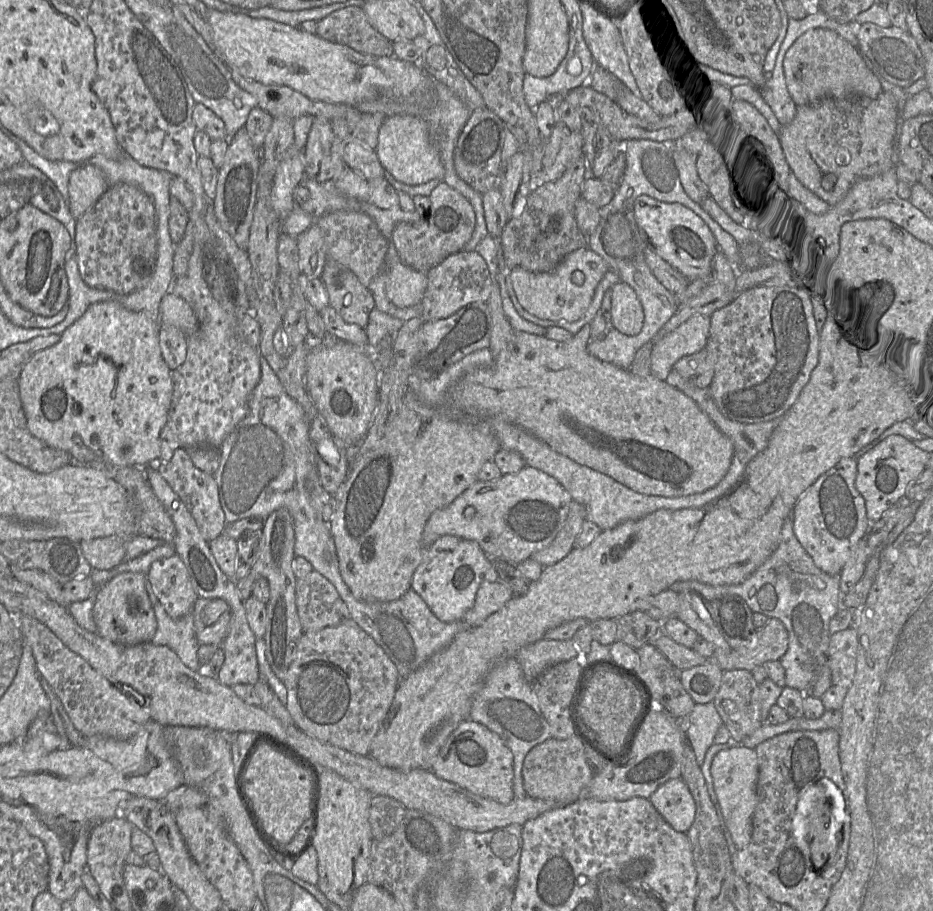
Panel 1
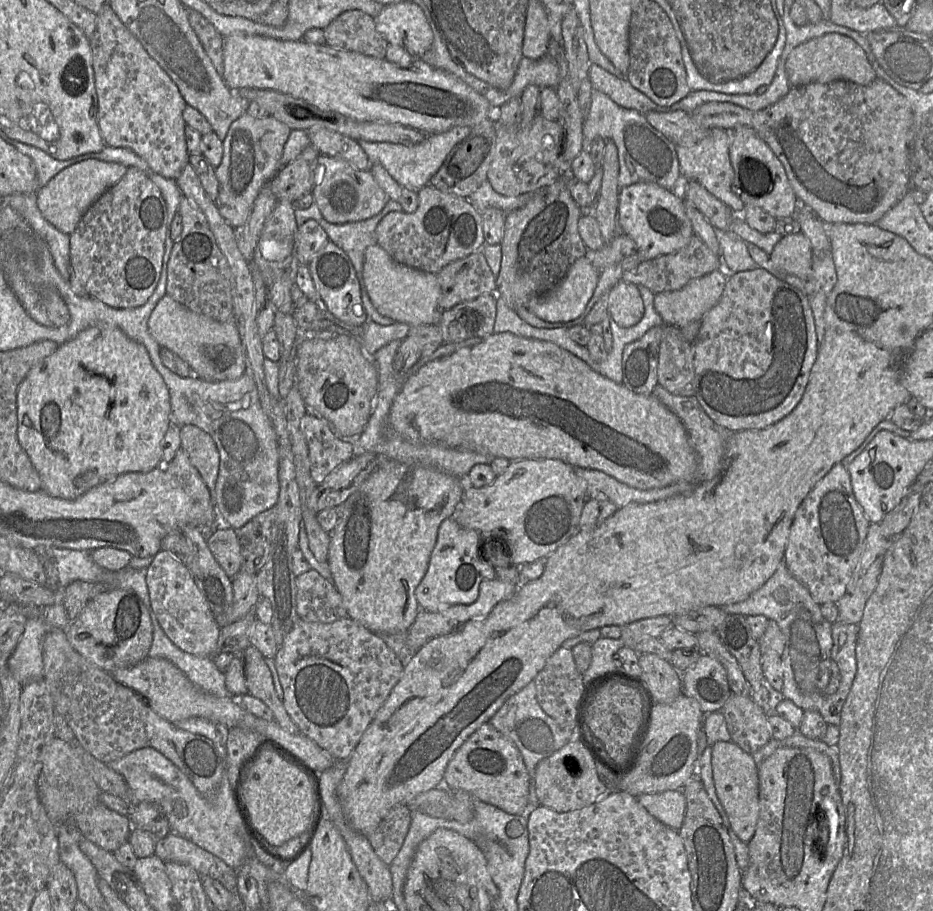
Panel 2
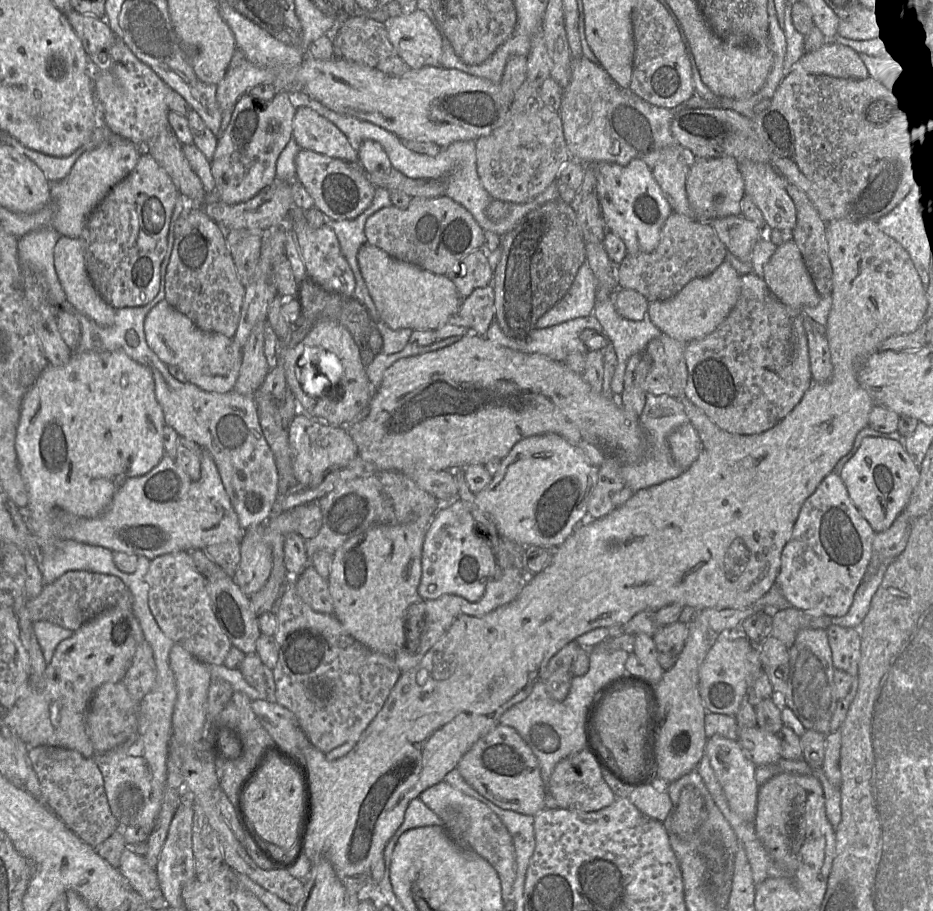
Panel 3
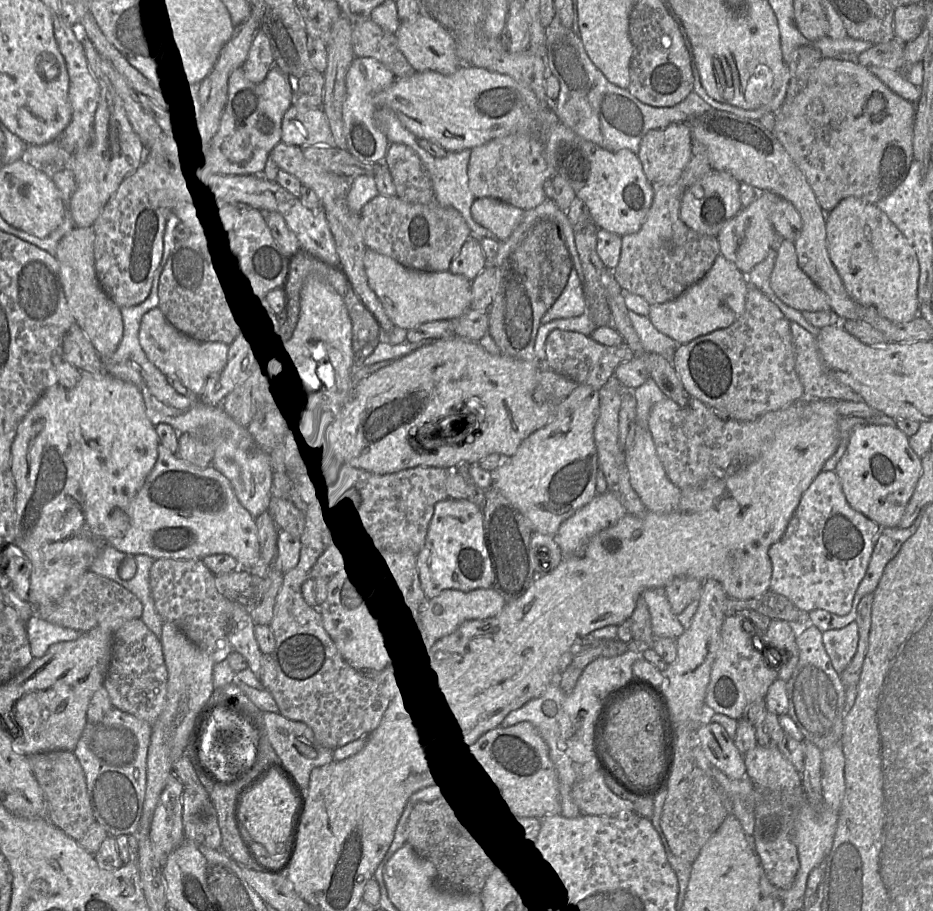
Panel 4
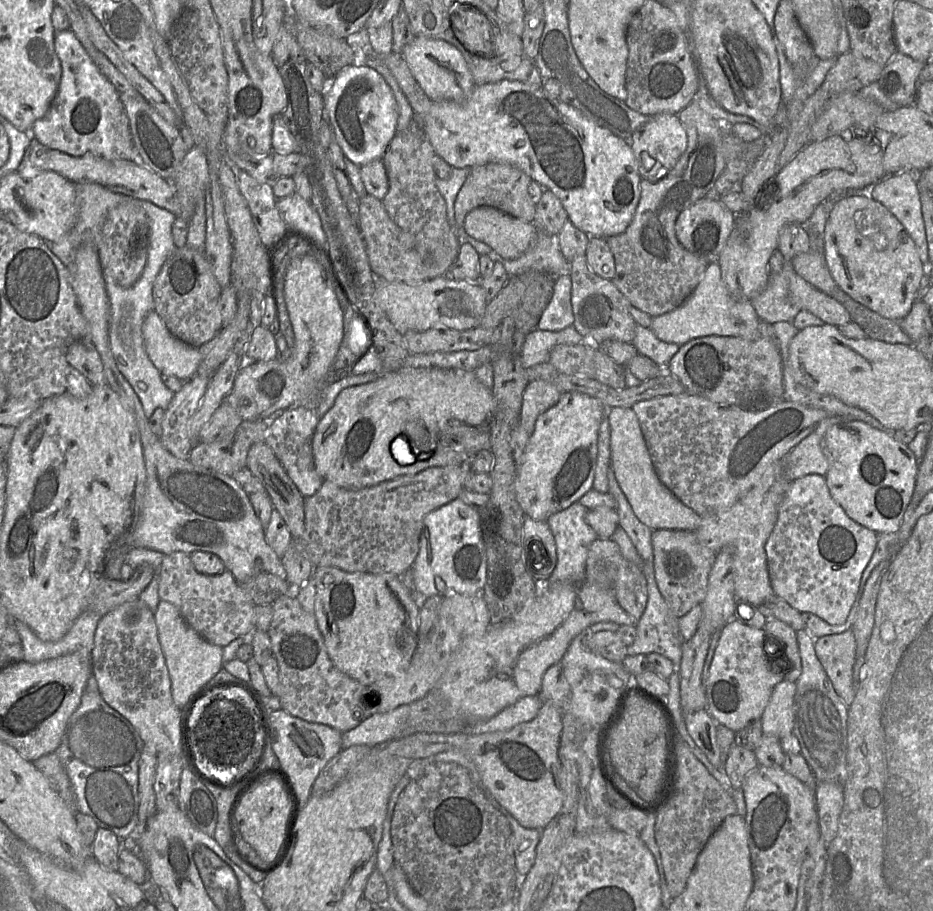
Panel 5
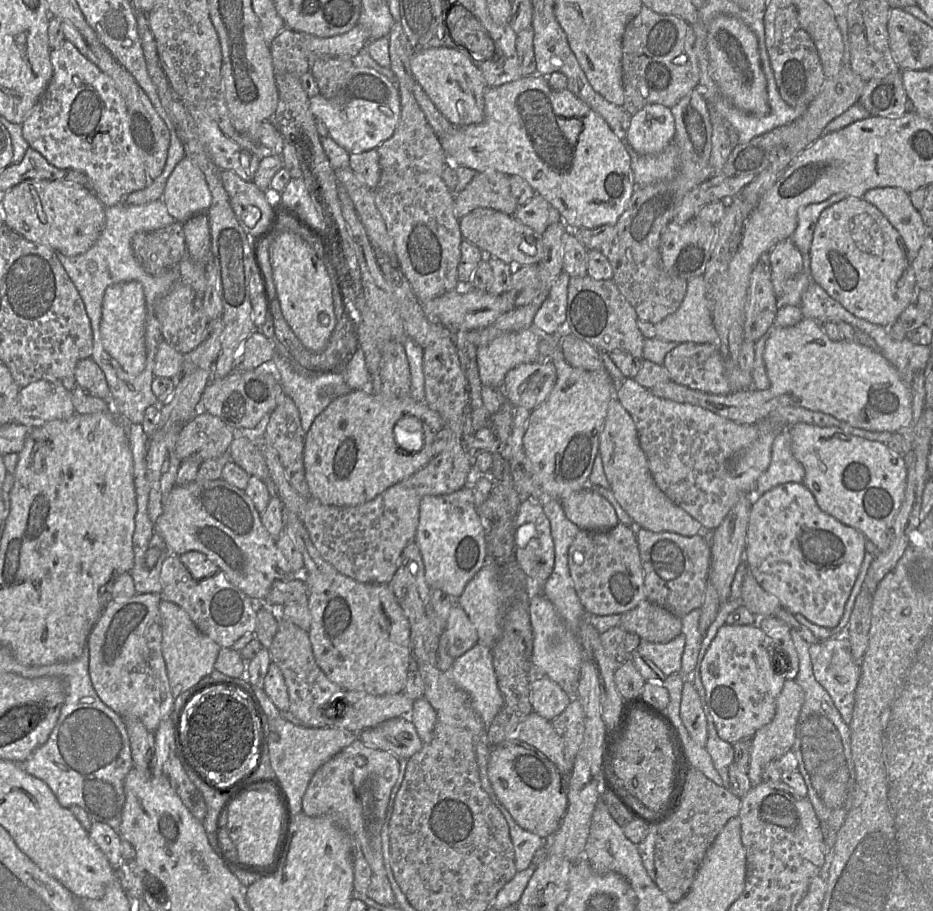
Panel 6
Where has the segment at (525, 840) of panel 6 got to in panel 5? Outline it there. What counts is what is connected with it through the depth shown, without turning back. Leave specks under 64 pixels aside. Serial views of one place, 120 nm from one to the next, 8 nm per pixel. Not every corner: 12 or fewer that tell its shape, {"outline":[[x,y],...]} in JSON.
{"outline":[[508,811],[516,872],[535,861],[541,831],[524,828]]}

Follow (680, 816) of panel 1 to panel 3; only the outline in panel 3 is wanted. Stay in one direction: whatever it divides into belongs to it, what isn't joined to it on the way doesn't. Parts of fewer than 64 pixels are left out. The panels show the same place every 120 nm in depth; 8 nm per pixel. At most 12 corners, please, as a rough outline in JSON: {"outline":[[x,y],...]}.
{"outline":[[660,783],[631,789],[630,802],[662,822],[672,809]]}

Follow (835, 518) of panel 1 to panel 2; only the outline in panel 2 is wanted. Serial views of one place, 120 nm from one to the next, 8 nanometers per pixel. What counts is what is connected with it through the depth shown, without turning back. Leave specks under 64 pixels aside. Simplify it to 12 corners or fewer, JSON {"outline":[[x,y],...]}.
{"outline":[[842,462],[798,507],[784,562],[837,603],[870,522]]}

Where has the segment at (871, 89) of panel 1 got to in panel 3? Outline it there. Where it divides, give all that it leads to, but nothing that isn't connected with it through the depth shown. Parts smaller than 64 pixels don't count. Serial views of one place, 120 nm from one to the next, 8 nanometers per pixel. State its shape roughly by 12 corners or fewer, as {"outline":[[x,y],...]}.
{"outline":[[826,44],[804,53],[797,67],[814,74],[865,78],[853,48]]}

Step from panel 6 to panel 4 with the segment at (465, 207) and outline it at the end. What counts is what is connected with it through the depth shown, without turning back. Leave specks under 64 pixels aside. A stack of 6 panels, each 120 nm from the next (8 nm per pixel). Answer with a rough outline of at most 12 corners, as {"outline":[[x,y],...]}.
{"outline":[[522,134],[472,148],[475,199],[523,211],[553,175],[542,145]]}

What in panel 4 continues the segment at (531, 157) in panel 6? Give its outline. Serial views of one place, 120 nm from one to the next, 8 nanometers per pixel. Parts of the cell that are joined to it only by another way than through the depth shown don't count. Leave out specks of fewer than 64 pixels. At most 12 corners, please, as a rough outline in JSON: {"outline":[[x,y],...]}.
{"outline":[[462,65],[375,103],[448,153],[527,135],[599,229],[637,232],[654,195],[628,149],[578,136],[510,76]]}

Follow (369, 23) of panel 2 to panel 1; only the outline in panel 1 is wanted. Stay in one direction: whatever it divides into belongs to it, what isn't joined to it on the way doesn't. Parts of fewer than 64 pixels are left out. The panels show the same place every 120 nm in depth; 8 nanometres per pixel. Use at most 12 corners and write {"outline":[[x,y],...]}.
{"outline":[[359,6],[317,21],[316,35],[363,54],[393,56],[393,42]]}

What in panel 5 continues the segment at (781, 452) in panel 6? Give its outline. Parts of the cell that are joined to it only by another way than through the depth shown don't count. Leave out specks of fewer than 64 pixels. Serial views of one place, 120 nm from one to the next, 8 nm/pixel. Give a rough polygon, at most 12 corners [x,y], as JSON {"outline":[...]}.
{"outline":[[828,417],[781,460],[789,480],[810,474],[825,476],[828,460],[821,440],[831,424]]}

